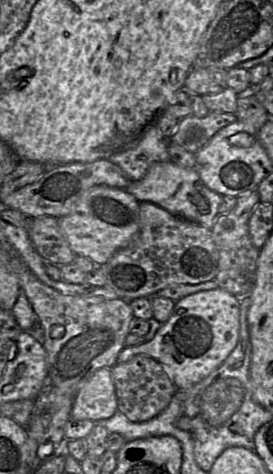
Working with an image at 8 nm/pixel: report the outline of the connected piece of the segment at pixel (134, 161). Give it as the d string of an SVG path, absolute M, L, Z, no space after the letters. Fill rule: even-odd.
M152 126L135 147L114 153L108 160L119 166L129 180L141 180L152 164L169 161L168 141L158 126Z

